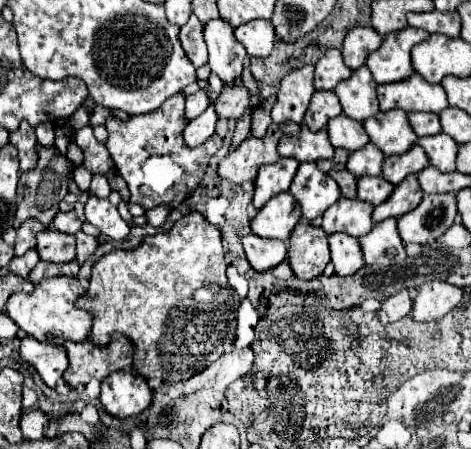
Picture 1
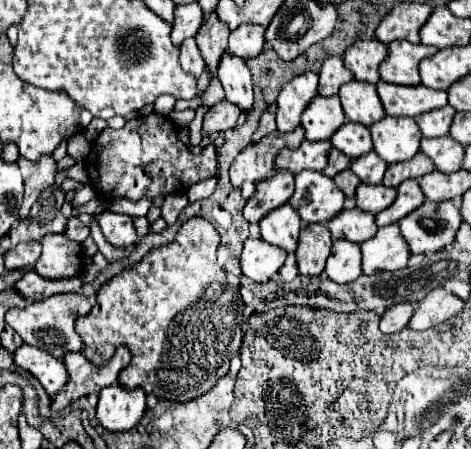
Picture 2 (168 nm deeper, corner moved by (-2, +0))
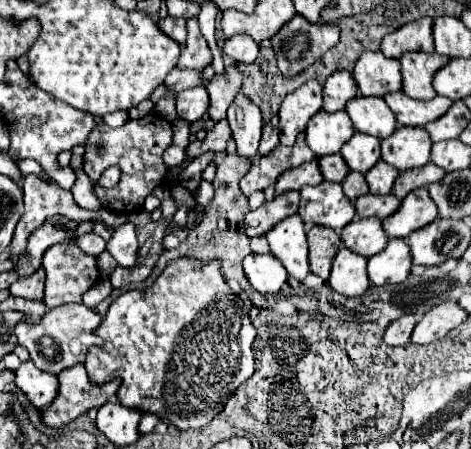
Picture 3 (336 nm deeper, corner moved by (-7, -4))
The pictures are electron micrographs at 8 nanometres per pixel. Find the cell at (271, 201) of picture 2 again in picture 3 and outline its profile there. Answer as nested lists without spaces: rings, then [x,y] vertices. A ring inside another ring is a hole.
[[[299,192],[275,196],[271,202],[265,202],[261,208],[253,210],[245,218],[245,232],[249,238],[267,234],[275,224],[297,214],[299,210]]]

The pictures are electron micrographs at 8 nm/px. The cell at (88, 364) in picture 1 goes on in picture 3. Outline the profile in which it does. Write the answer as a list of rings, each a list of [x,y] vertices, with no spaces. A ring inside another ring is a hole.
[[[83,364],[73,366],[71,370],[63,370],[57,380],[59,394],[49,404],[49,408],[41,412],[41,420],[49,428],[61,428],[65,424],[71,424],[75,418],[89,412],[91,408],[99,408],[105,402],[115,400],[115,394],[119,390],[119,380],[111,380],[103,386],[91,384]]]

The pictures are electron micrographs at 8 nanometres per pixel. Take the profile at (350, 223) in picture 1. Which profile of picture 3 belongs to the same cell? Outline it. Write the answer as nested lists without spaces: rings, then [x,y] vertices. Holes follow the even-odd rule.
[[[355,218],[343,228],[341,240],[349,250],[365,258],[379,254],[389,242],[379,218]]]

